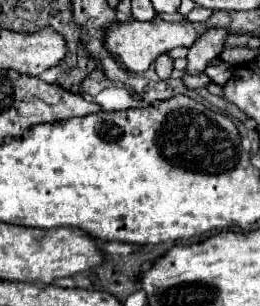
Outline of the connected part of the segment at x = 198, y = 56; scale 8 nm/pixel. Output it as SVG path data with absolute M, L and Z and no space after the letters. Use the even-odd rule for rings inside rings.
M211 28L209 32L205 32L189 50L187 54L187 68L185 72L191 76L203 74L207 64L213 62L225 44L225 38L229 36L229 32L225 28Z

